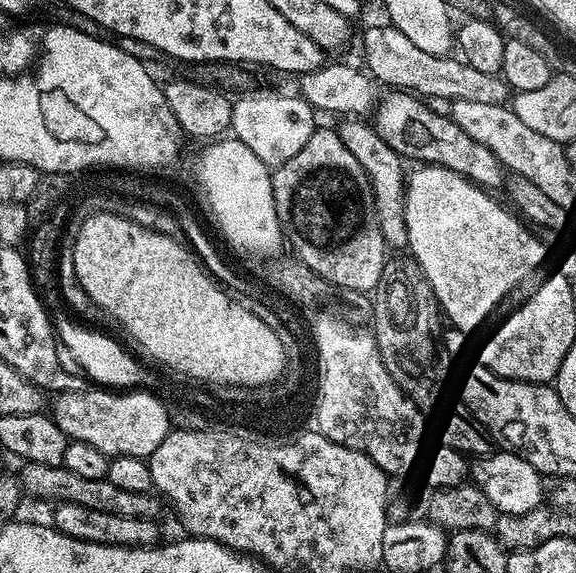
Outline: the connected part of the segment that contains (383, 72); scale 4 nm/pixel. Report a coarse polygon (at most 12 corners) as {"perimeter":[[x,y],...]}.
{"perimeter":[[389,23],[363,33],[366,72],[420,98],[503,105],[502,76],[421,51]]}

